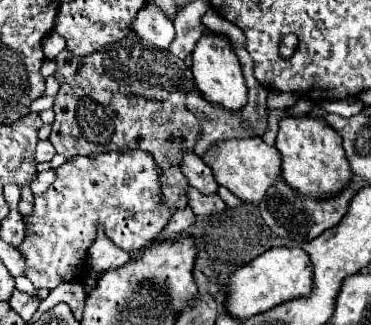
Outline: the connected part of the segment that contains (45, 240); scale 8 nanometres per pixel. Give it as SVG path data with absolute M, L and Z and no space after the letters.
M126 150L66 160L60 168L56 168L56 180L50 184L50 188L44 194L34 196L32 212L22 216L26 224L26 238L20 246L16 246L16 250L26 262L24 276L34 284L36 290L54 290L62 282L82 282L86 276L86 266L82 260L88 258L88 248L96 240L94 222L104 226L104 234L118 248L132 254L148 246L168 224L170 216L172 212L168 212L168 208L160 208L160 168L156 168L156 162L146 152Z

